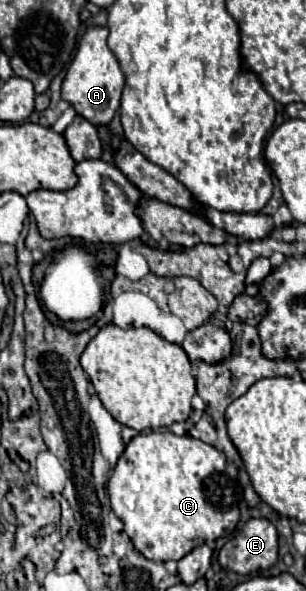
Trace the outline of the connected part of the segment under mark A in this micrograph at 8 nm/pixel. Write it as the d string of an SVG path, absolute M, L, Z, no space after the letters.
M89 27L87 33L83 35L77 53L71 61L71 67L67 71L67 77L63 81L63 89L61 89L61 97L77 111L77 115L81 115L83 119L87 119L93 125L109 125L115 111L119 109L119 101L121 101L121 91L125 85L125 75L119 67L117 57L111 53L111 49L107 47L107 37L109 31L107 27Z

